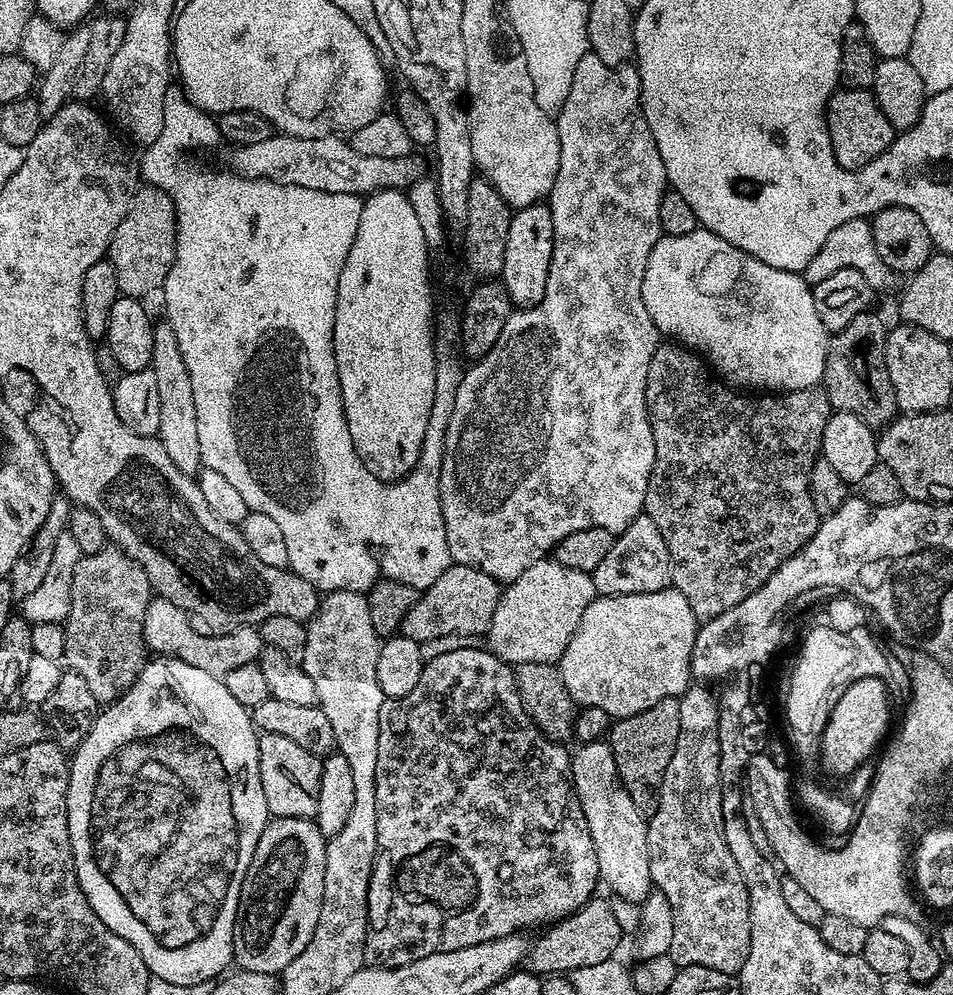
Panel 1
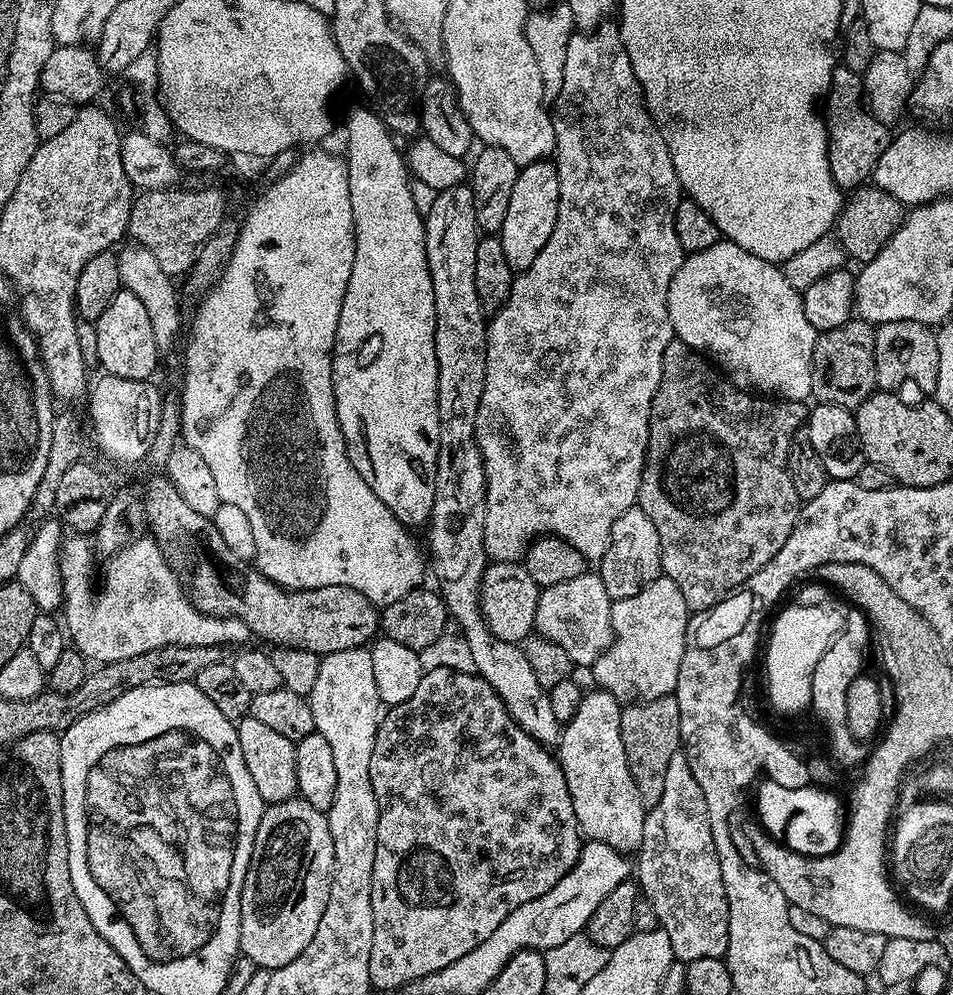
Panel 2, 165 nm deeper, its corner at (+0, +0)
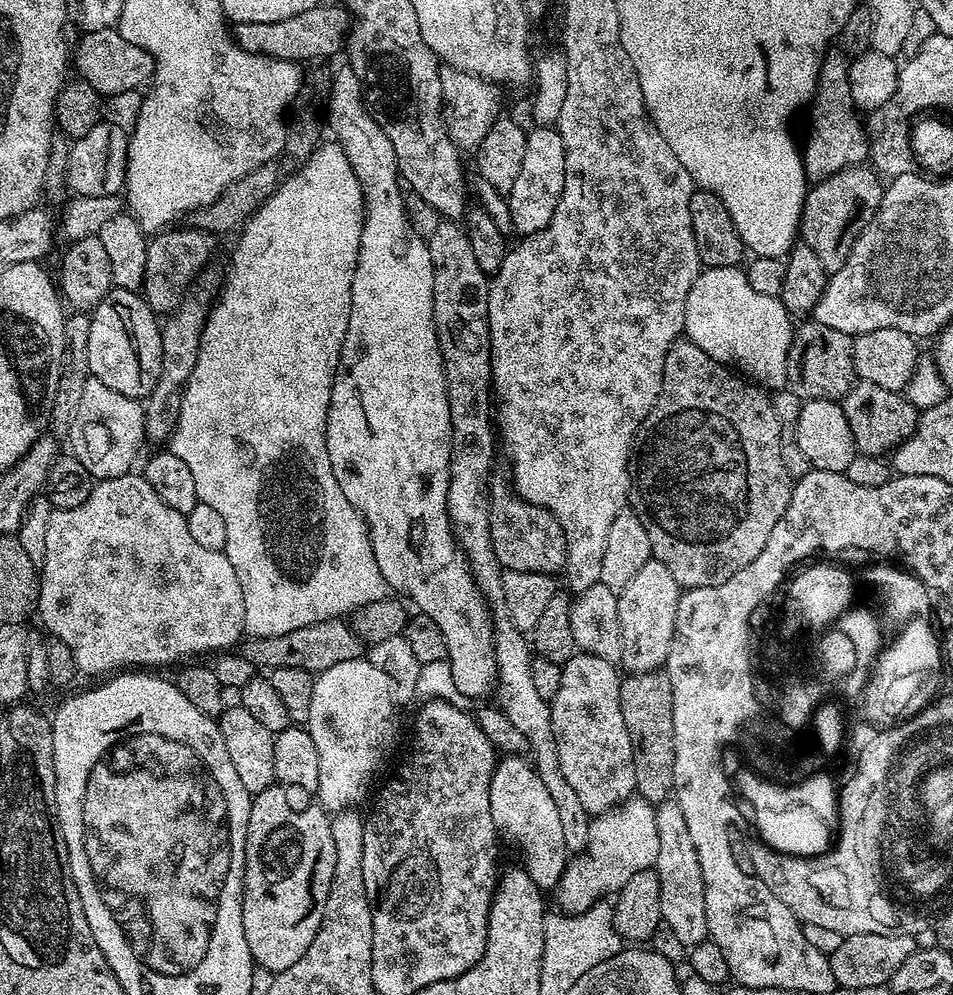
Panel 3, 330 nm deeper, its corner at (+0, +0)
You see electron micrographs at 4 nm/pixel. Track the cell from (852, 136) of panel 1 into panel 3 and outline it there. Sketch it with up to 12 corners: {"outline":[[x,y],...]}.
{"outline":[[824,53],[810,101],[804,173],[812,182],[870,156],[850,94],[849,57]]}

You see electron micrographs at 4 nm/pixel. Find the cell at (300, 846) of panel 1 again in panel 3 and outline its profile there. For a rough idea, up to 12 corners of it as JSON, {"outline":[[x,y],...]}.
{"outline":[[289,789],[255,793],[242,930],[294,966],[320,929],[334,834]]}

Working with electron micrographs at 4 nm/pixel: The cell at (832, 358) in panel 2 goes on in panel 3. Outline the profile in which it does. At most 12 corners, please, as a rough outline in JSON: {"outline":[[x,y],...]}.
{"outline":[[809,322],[795,329],[787,387],[843,401],[857,383],[853,337]]}

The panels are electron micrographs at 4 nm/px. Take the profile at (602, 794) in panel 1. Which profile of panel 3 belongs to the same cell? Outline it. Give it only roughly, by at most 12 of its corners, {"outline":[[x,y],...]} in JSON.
{"outline":[[577,651],[550,701],[592,816],[636,791],[613,661]]}

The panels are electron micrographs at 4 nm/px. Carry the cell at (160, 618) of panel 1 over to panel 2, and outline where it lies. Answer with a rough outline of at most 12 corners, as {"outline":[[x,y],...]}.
{"outline":[[140,534],[92,589],[94,544],[60,547],[62,623],[97,665],[162,646],[244,646]]}

